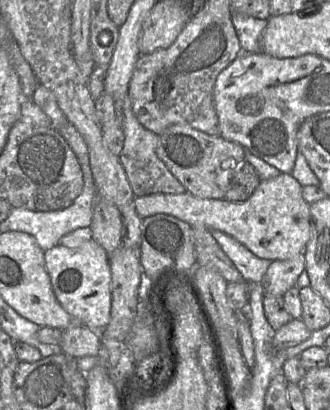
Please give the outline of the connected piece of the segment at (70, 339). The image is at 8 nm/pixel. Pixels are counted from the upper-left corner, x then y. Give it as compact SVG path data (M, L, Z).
M72 326L62 330L61 352L71 358L97 356L101 339L86 326Z

